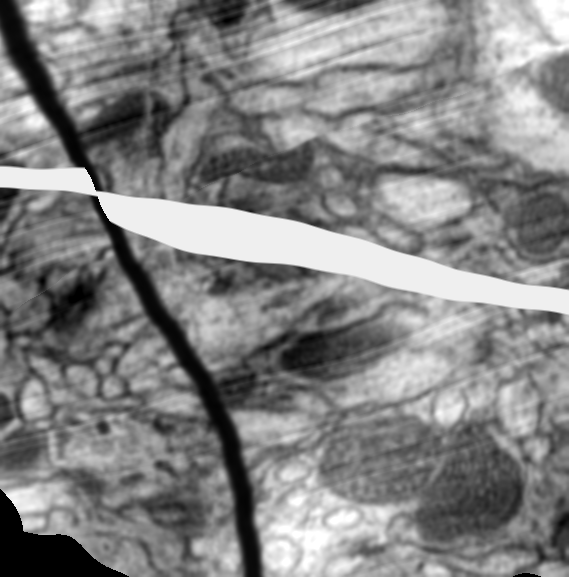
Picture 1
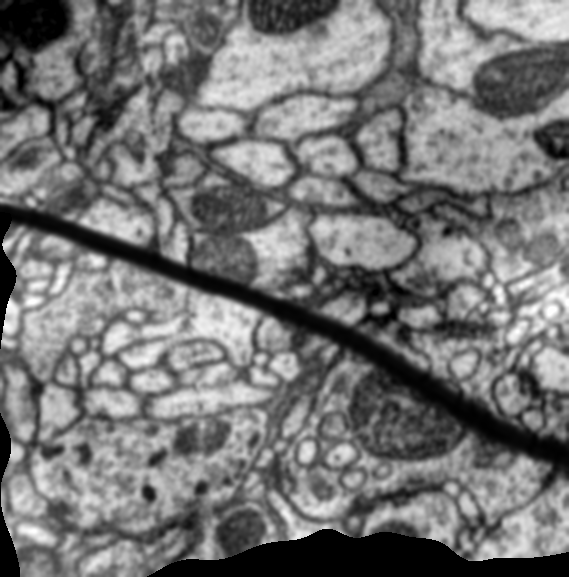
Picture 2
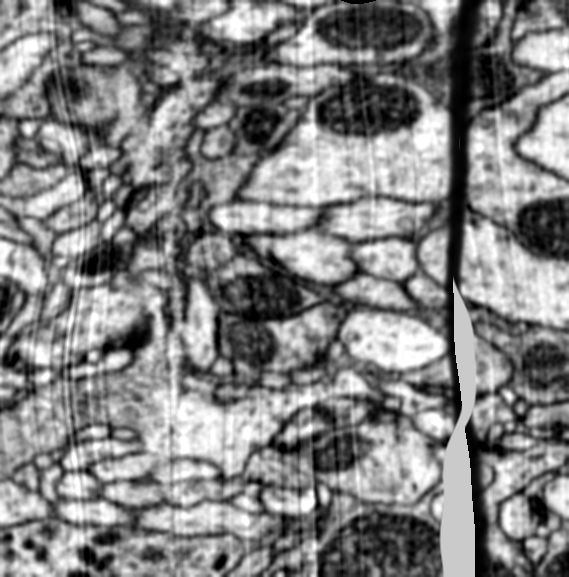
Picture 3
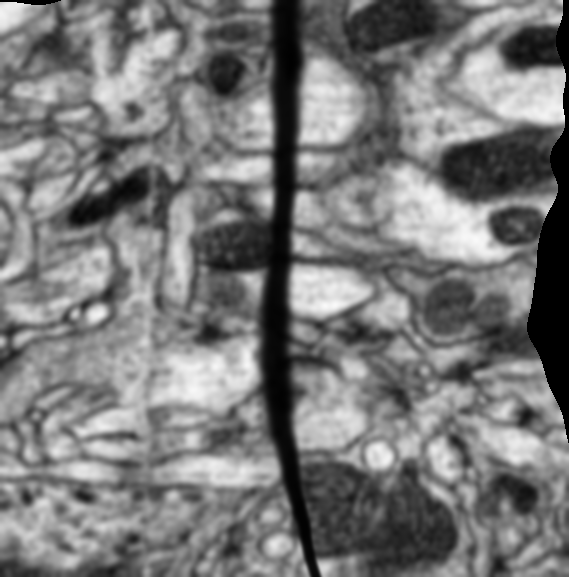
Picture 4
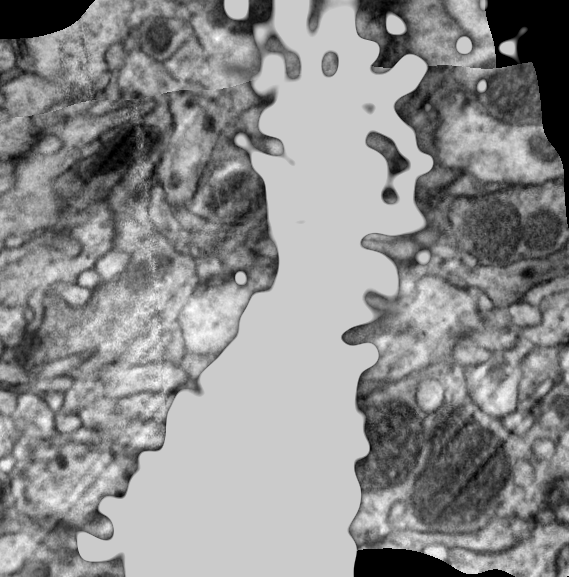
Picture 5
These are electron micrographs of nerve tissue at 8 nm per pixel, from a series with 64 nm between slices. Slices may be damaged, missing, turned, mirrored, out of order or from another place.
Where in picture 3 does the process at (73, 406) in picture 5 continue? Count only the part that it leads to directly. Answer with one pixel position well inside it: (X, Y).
(78, 457)

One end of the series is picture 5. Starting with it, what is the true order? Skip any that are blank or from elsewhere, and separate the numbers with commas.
5, 1, 4, 3, 2

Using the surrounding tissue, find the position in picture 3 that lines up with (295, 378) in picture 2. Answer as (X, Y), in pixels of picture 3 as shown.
(274, 512)

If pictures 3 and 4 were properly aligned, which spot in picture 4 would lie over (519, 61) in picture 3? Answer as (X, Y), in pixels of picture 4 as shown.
(435, 3)

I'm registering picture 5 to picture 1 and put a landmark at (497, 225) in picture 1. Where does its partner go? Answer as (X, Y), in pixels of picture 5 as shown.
(453, 237)

